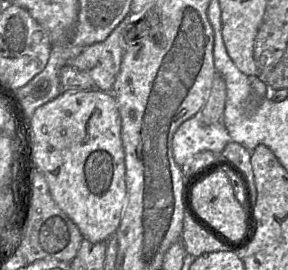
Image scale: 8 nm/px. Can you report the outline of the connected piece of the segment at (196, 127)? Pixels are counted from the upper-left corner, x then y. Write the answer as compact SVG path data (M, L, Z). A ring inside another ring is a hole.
M200 112L184 121L176 130L172 140L173 157L180 167L195 154L210 150L220 155L231 141L222 121L206 125Z

